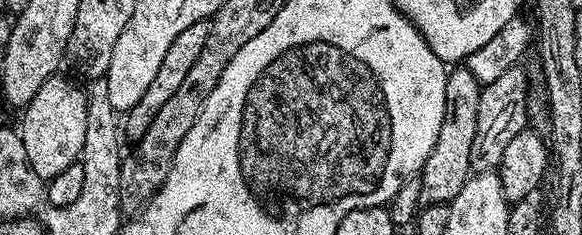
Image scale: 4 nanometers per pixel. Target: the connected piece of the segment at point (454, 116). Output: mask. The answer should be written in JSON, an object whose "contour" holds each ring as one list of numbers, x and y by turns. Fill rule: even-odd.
{"contour":[[458,65,446,76,446,104,444,105,444,121,440,121,440,133,436,137,436,145,432,145,432,153,428,153,428,161,424,161,420,172,422,199,427,204,450,204,464,189,467,179,472,174,470,158,475,158,474,142,476,141,476,121,480,117,480,95,483,84,478,82,466,65]]}

